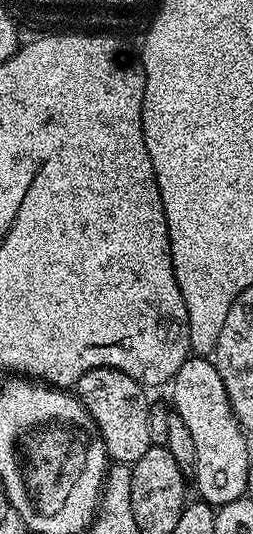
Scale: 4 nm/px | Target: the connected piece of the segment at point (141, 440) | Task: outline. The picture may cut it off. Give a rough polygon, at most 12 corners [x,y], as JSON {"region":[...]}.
{"region":[[94,368],[77,395],[117,464],[153,445],[148,389]]}

